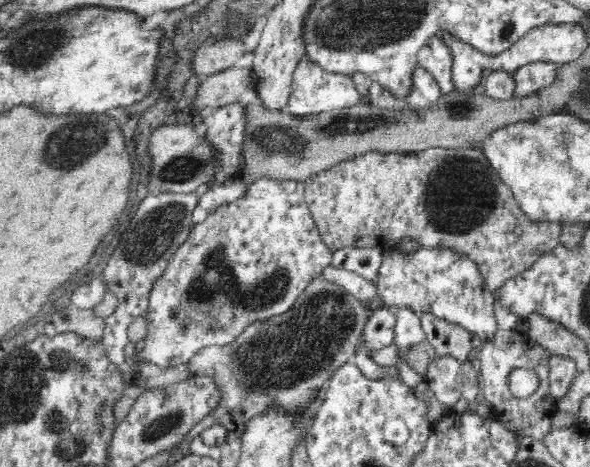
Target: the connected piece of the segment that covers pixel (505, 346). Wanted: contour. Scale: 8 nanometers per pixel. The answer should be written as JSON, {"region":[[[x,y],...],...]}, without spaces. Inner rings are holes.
{"region":[[[497,329],[494,333],[487,341],[481,341],[477,352],[476,364],[480,371],[483,398],[493,406],[493,418],[503,421],[517,435],[542,439],[551,430],[551,417],[557,413],[556,399],[551,396],[549,382],[549,361],[552,354],[517,329]],[[522,367],[535,371],[539,384],[529,396],[518,399],[508,392],[506,376],[512,368]]]}

